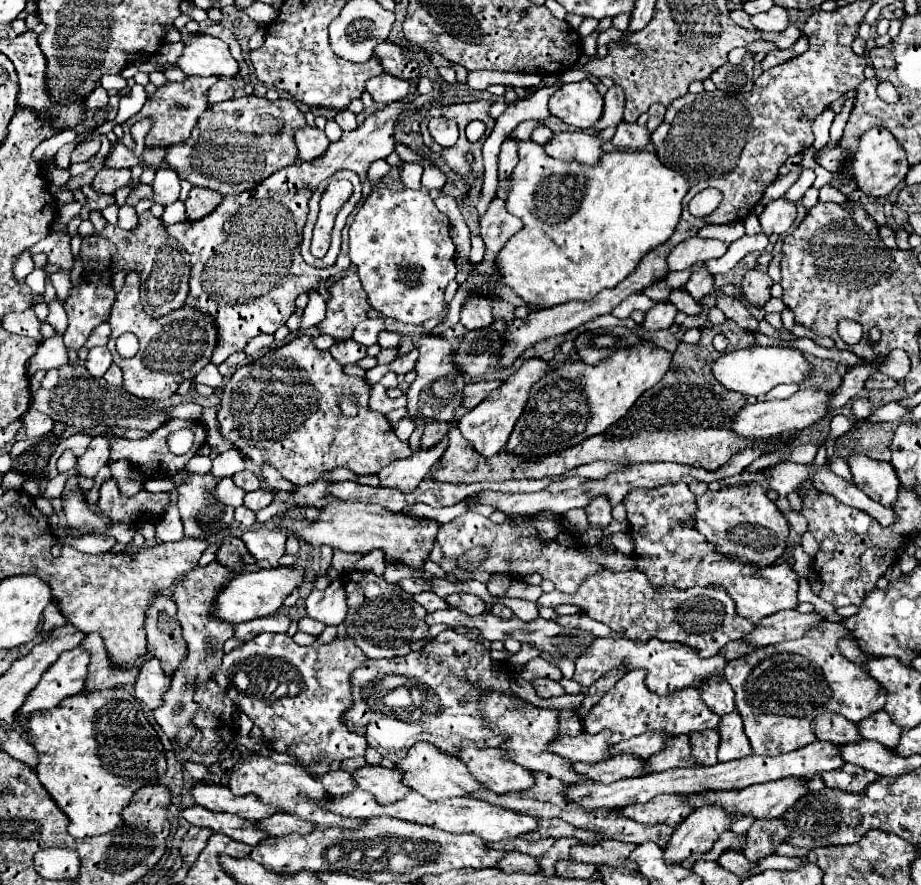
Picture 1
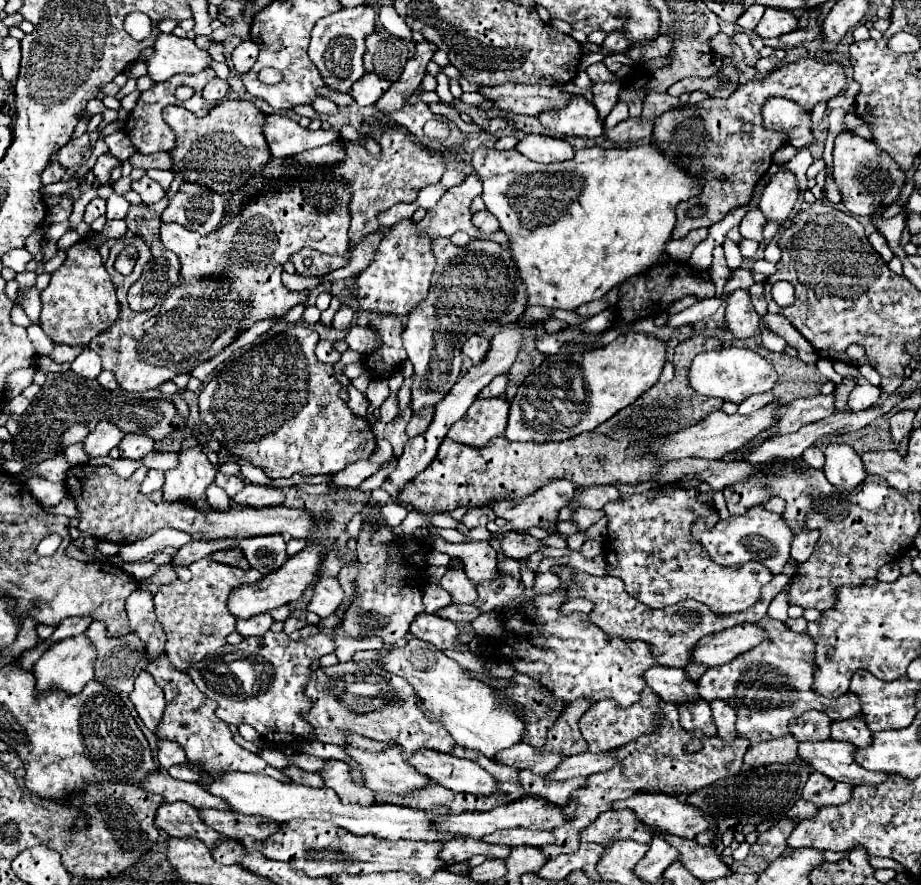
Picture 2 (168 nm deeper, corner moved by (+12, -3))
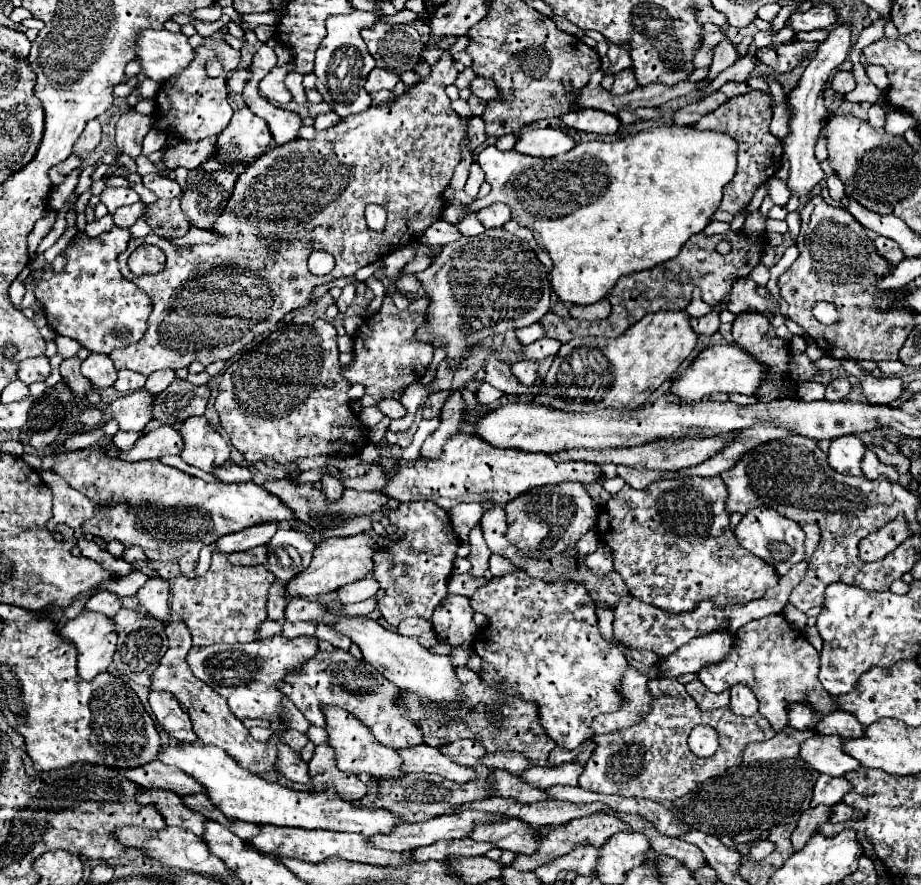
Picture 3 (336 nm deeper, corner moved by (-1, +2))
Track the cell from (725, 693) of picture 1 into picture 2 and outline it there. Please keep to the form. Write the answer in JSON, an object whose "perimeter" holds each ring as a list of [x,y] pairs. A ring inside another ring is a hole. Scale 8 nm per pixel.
{"perimeter":[[[649,668],[649,672],[645,672],[645,682],[663,702],[671,702],[675,706],[695,704],[701,700],[697,694],[699,684],[691,680],[683,668]]]}

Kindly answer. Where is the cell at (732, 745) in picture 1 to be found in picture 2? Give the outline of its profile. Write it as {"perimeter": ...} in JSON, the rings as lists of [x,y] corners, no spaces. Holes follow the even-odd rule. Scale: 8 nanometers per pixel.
{"perimeter":[[[713,700],[711,702],[711,712],[713,712],[713,722],[717,726],[717,736],[727,744],[733,742],[737,738],[733,708],[729,708],[729,704],[725,704],[721,700]]]}

